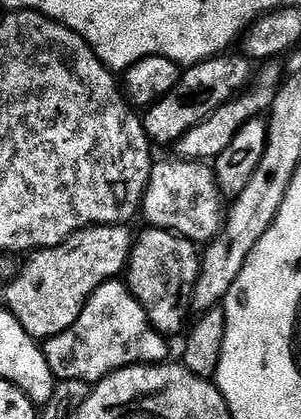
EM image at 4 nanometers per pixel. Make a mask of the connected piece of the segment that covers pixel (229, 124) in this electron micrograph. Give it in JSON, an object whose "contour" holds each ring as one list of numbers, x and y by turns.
{"contour":[[267,63,262,66,263,74,259,82,252,84,242,95,228,101,213,115,205,118,200,125,193,127,180,141,173,146,173,153,176,158,183,158,184,161,210,162,211,157,222,158,223,153,233,143,234,137,247,123,255,118,262,118,275,104,275,95,278,93,285,73,278,69,278,64]]}

